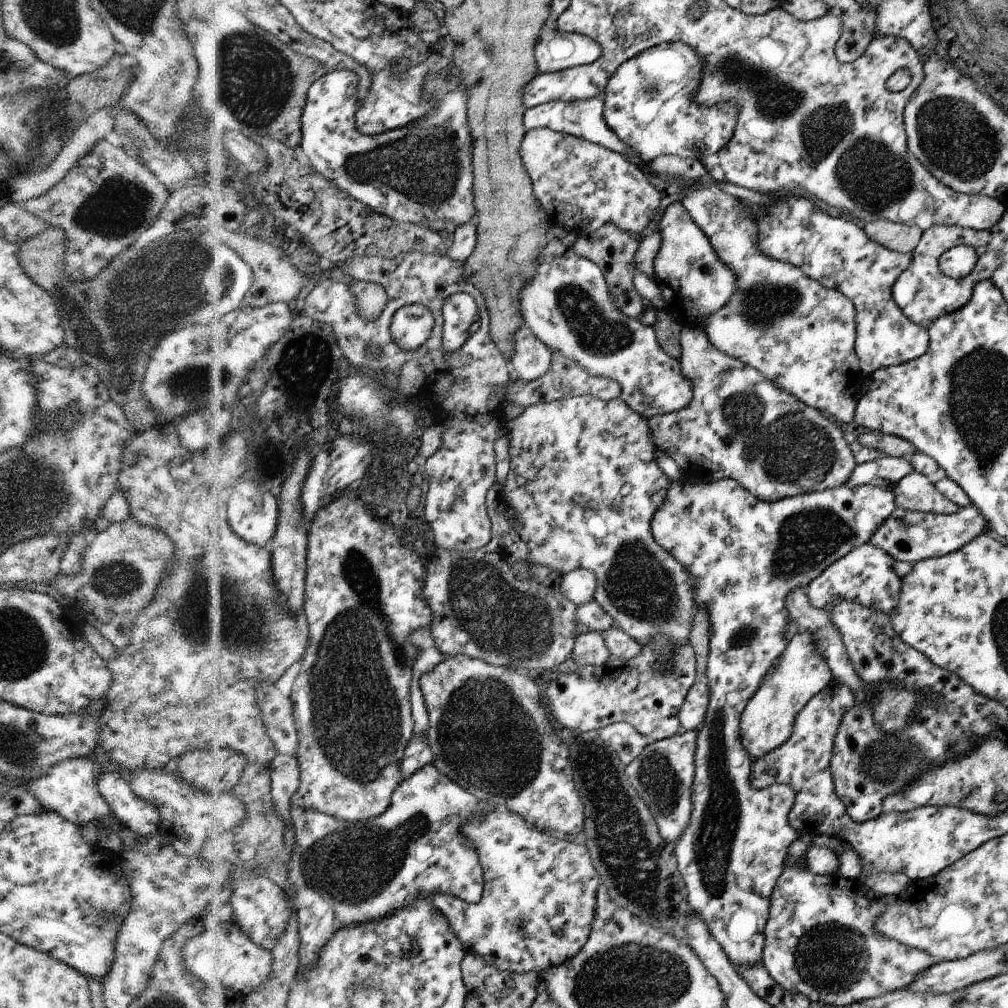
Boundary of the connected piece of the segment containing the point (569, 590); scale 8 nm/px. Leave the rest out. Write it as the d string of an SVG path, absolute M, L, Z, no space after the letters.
M577 569L563 576L560 591L574 605L593 601L597 589L597 576L587 569Z

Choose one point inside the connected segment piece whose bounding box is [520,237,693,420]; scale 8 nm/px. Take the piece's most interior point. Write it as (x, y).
(566, 304)

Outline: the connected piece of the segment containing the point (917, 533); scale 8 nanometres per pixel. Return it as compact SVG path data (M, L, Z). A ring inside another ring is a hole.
M972 504L950 515L922 513L896 508L895 512L869 541L874 547L885 551L894 561L911 563L930 558L944 557L968 545L988 529L985 516Z

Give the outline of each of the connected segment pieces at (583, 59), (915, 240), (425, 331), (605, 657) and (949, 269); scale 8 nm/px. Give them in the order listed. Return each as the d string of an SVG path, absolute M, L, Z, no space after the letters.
M548 26L542 31L539 42L535 47L535 59L540 74L556 73L576 66L594 63L601 54L601 45L586 34L566 33L565 31L550 30Z
M875 221L867 223L863 229L873 242L898 253L913 253L923 234L915 225Z
M417 302L401 308L396 314L392 326L393 336L401 348L416 351L430 340L436 324L434 311Z
M589 631L576 637L572 658L579 668L587 665L603 668L610 661L609 648L605 646L604 636L600 631Z
M958 244L940 257L940 270L952 279L968 277L977 266L977 252L970 244Z

